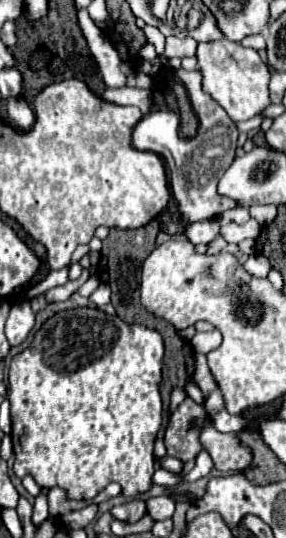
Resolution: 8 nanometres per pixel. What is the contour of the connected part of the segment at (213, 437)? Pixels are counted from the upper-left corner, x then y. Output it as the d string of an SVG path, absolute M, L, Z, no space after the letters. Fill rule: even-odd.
M210 422L202 430L200 440L204 444L204 450L212 456L214 466L222 472L238 472L240 468L246 468L250 464L250 450L242 448L234 434L222 434L214 426L210 426Z

